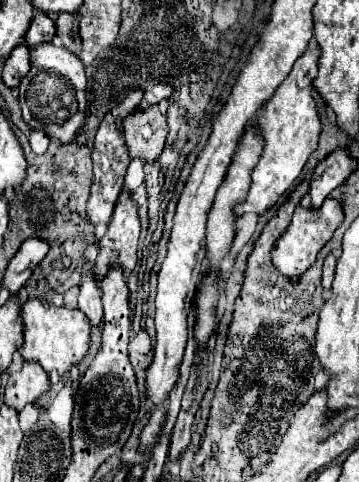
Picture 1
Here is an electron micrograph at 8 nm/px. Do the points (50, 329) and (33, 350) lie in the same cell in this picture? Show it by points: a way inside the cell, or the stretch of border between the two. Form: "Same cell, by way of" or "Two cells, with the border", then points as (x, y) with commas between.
Same cell, by way of (47, 344)

